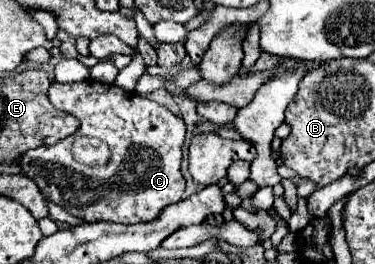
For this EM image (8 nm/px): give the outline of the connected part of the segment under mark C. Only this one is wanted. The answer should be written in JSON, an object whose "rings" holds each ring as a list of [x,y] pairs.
{"rings":[[[54,81],[54,83],[50,85],[50,89],[48,89],[48,95],[50,95],[50,103],[52,103],[56,109],[66,111],[66,113],[72,113],[72,115],[80,121],[80,129],[78,129],[72,137],[68,137],[68,139],[64,139],[64,141],[60,141],[60,143],[56,143],[56,145],[52,145],[52,147],[28,149],[28,151],[20,157],[20,169],[22,169],[22,173],[24,173],[26,177],[32,177],[32,179],[34,179],[34,183],[40,187],[42,195],[44,195],[48,201],[52,201],[52,203],[64,207],[68,213],[72,213],[72,215],[76,215],[76,217],[82,217],[84,221],[90,221],[90,223],[94,223],[94,221],[114,221],[114,223],[144,223],[144,221],[154,221],[164,207],[168,207],[170,203],[182,201],[184,177],[182,177],[182,173],[180,173],[180,161],[182,161],[182,145],[184,145],[184,135],[186,135],[186,125],[184,125],[182,117],[176,117],[172,111],[168,111],[166,107],[158,105],[156,101],[152,101],[152,99],[148,99],[148,97],[142,97],[142,95],[124,91],[124,89],[116,87],[116,85],[98,83],[98,81],[94,81],[94,83],[86,83],[86,81],[80,81],[80,83],[56,83],[56,81]]]}

